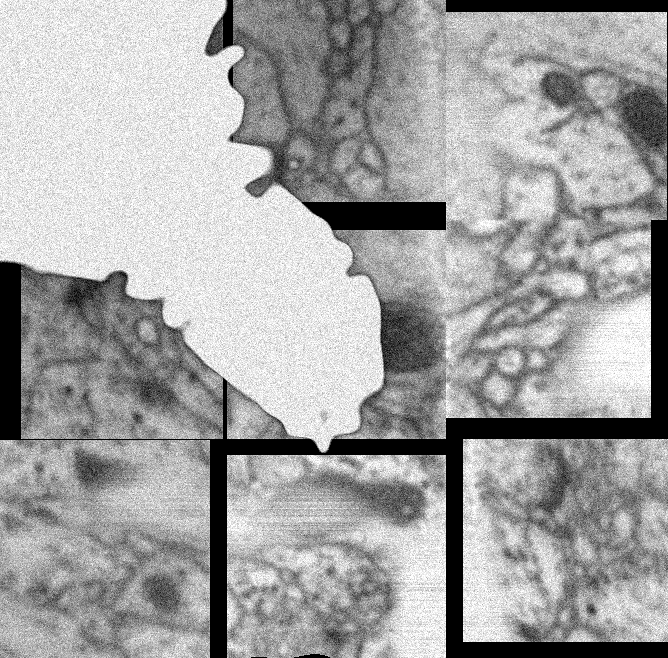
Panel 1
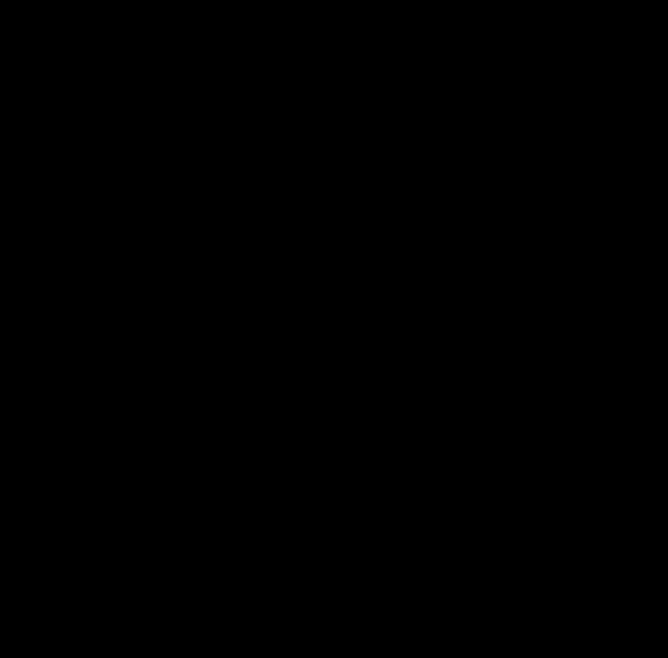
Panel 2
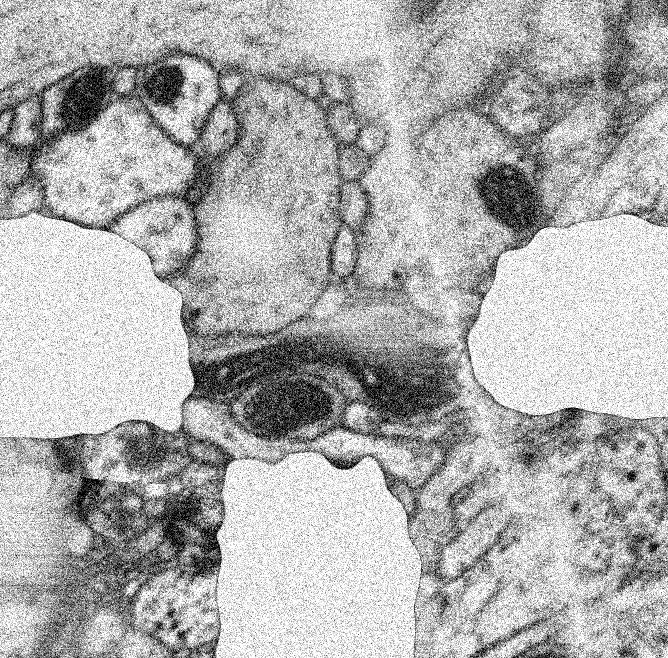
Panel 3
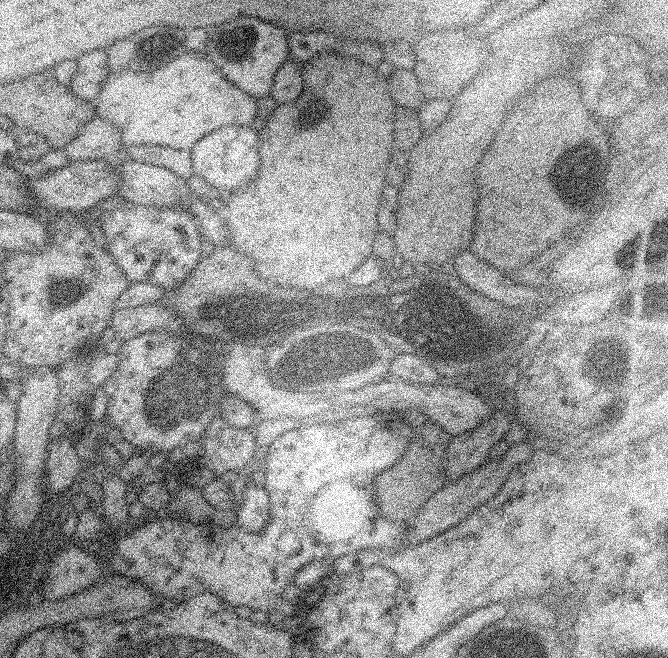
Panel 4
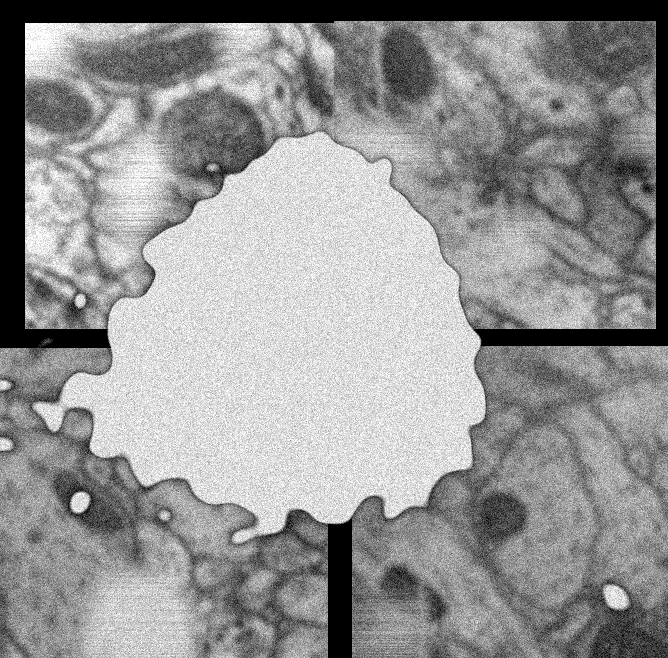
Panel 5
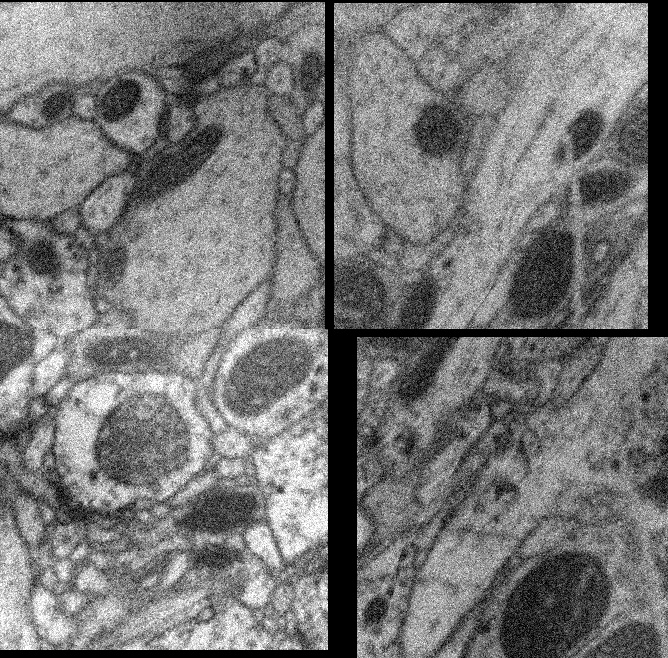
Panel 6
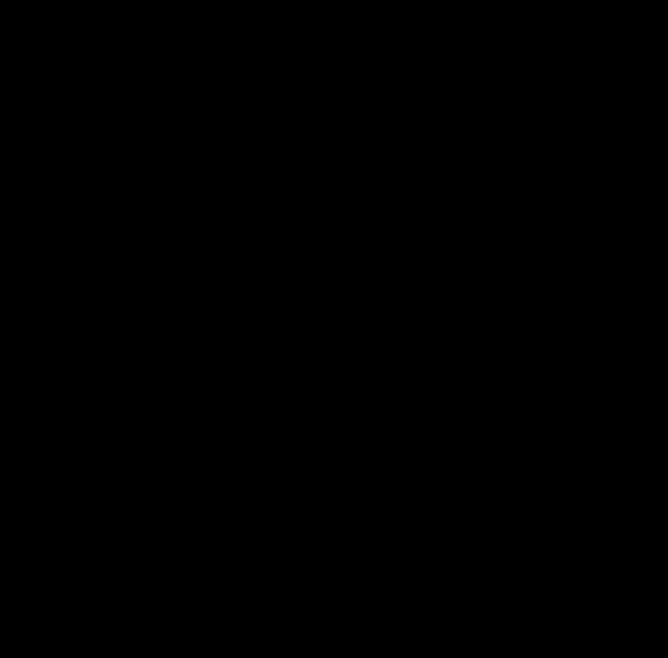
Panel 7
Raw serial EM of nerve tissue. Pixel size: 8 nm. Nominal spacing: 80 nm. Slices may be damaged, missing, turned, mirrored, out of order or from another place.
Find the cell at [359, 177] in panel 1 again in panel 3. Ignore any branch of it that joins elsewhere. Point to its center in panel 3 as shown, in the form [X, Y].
[331, 304]

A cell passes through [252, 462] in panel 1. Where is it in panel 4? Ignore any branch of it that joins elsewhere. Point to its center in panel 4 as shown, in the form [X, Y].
[402, 492]

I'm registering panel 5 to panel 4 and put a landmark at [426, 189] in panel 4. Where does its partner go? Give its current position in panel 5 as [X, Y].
[639, 524]

